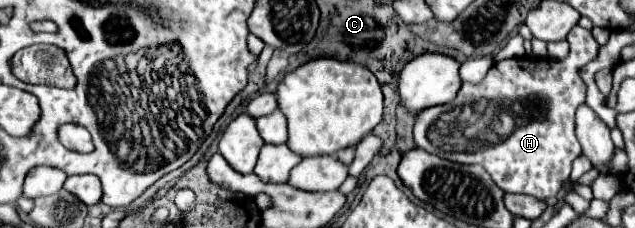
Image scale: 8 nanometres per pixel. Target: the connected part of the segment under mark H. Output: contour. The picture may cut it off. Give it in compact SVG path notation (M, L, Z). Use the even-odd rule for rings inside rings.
M575 25L569 31L567 41L569 55L563 61L537 57L497 61L479 85L463 83L463 87L459 89L457 97L451 103L419 111L413 127L417 147L455 163L483 165L491 179L505 193L527 193L537 199L557 195L563 183L569 179L573 159L581 155L581 147L575 137L575 111L579 105L585 103L587 85L583 83L579 71L599 53L599 45L593 39L591 31L579 25Z

